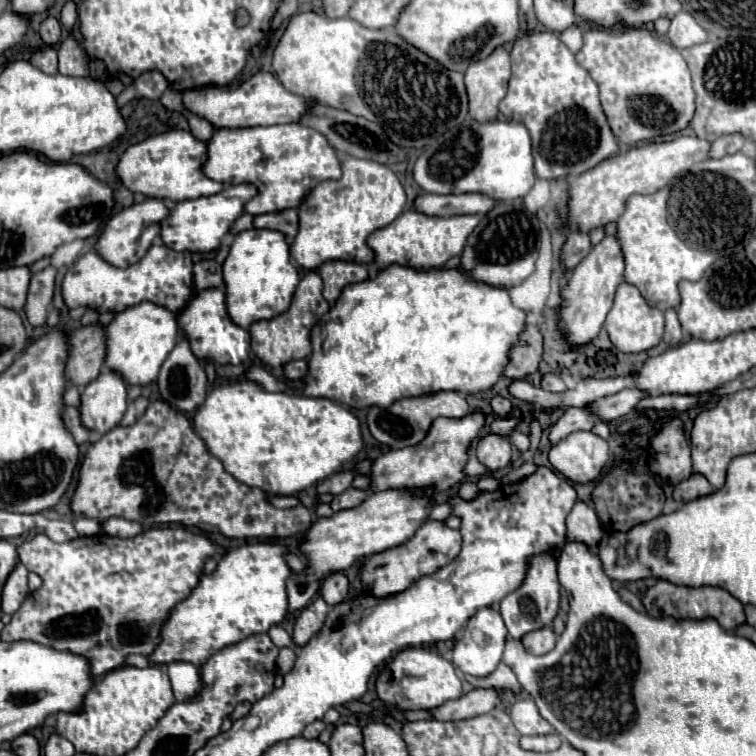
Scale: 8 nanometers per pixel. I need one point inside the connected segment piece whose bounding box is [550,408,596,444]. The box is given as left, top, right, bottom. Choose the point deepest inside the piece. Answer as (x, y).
(573, 419)

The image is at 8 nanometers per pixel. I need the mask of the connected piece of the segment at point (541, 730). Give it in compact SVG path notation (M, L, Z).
M524 698L512 704L510 718L516 726L516 730L524 736L536 736L536 734L552 734L554 728L548 720L544 720L536 708L536 702L532 698Z

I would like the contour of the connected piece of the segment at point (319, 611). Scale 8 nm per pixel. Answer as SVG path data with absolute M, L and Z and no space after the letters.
M318 596L314 602L310 602L304 610L302 610L296 618L296 624L294 624L294 642L298 646L304 646L306 642L309 642L310 638L314 638L322 628L326 616L330 612L330 606Z

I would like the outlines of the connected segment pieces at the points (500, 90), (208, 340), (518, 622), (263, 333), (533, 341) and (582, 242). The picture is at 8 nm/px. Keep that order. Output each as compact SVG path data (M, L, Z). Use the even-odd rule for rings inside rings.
M498 46L488 58L468 66L464 80L470 98L470 116L478 122L494 120L498 104L508 90L510 54L504 46Z
M220 288L200 290L192 296L186 310L180 314L180 328L192 338L192 352L200 360L212 360L218 364L240 364L250 354L250 334L232 322L226 310L226 294ZM242 342L242 358L238 354L238 344Z
M552 552L532 558L524 584L518 590L514 590L512 594L508 594L504 598L504 602L500 602L500 614L504 618L508 634L516 640L532 630L540 630L544 626L550 626L558 614L558 608L560 608L560 584L557 574L557 560Z
M308 272L294 294L294 300L286 314L272 318L272 320L258 320L250 326L252 334L252 352L268 366L284 366L290 360L310 358L312 354L312 342L310 342L310 330L312 326L330 310L330 304L322 296L322 278L316 272Z
M528 322L524 334L520 336L520 342L512 348L510 364L504 374L512 380L520 380L528 374L534 374L542 360L542 352L544 352L542 344L544 344L544 340L542 340L538 326Z
M574 228L562 248L562 262L566 264L566 268L574 268L590 250L592 250L590 236L586 232L580 232L578 228Z

